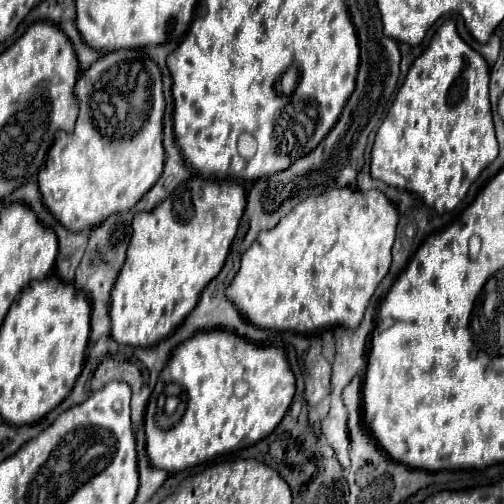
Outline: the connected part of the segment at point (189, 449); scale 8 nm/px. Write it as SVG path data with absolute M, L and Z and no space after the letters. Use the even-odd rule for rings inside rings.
M212 329L200 331L188 341L180 343L146 405L146 453L152 467L166 473L178 473L200 465L216 455L250 447L266 439L282 421L294 397L294 375L288 367L286 353L276 347L258 347L244 337L228 331ZM236 383L244 383L244 393L236 393Z

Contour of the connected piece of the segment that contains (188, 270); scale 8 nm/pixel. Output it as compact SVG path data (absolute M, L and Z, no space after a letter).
M192 177L178 185L156 209L136 213L128 255L112 289L114 341L152 347L184 321L196 307L202 289L220 273L244 207L246 193L236 181Z

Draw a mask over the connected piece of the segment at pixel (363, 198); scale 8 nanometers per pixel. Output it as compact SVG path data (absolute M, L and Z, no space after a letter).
M342 187L330 189L318 197L308 197L274 229L258 233L256 241L242 255L242 265L228 285L226 297L252 325L260 329L292 331L302 335L338 325L356 329L364 317L372 293L390 269L390 251L394 245L396 227L398 213L380 191L362 193L352 187Z

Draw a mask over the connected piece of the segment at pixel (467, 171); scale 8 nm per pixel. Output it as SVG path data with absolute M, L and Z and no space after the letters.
M446 19L434 33L428 49L412 63L386 119L376 133L370 157L372 179L380 179L386 185L414 193L440 213L452 211L466 197L476 177L498 157L488 81L488 63L484 57L468 47L458 35L456 23Z

